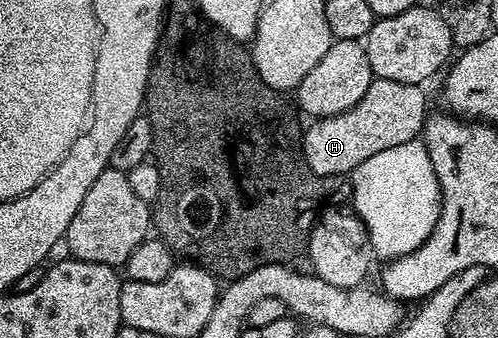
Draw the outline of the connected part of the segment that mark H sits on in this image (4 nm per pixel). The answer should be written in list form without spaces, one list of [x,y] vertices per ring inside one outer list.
[[[374,78],[371,88],[363,92],[363,100],[347,112],[330,118],[318,118],[303,134],[307,164],[317,174],[352,175],[363,160],[371,160],[375,152],[396,148],[398,144],[418,141],[425,128],[424,85],[399,84],[399,80]]]

